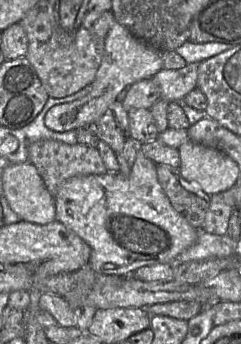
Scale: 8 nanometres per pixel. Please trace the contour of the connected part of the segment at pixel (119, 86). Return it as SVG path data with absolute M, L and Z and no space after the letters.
M115 21L106 39L101 64L90 92L83 98L51 107L45 115L45 125L53 131L66 132L95 123L130 85L153 78L163 69L165 52L136 38L126 27Z

